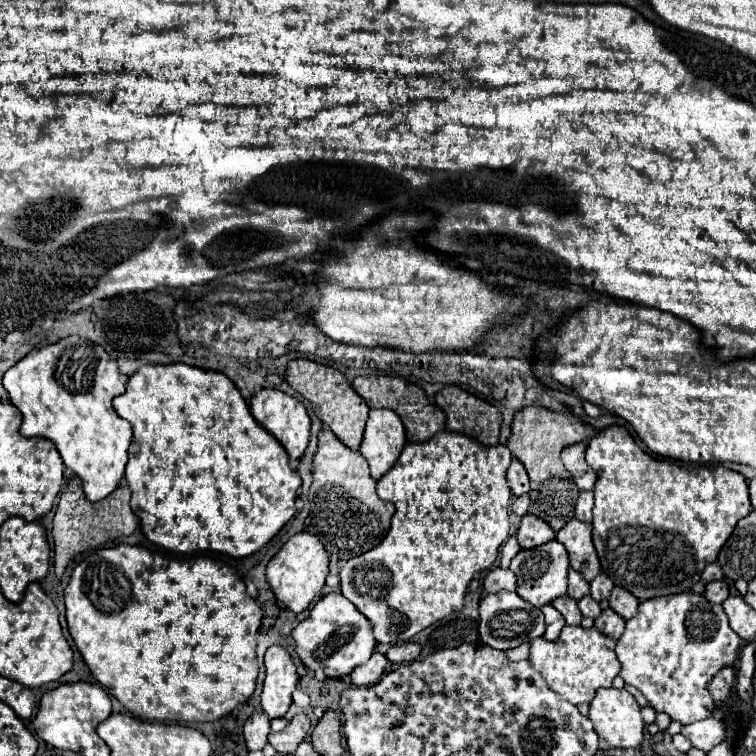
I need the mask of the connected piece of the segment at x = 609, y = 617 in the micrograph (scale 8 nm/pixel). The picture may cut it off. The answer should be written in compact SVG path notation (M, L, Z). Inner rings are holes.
M608 608L608 610L602 610L600 616L594 620L594 628L604 632L606 636L618 640L620 634L624 632L624 620L614 610Z

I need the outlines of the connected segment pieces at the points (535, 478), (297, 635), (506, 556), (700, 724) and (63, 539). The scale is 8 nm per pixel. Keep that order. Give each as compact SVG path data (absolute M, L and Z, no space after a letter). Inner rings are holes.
M528 406L514 414L512 420L512 436L508 438L508 450L514 458L518 458L528 476L530 476L530 514L542 518L548 522L556 532L574 518L574 506L578 498L578 488L574 486L572 476L564 468L560 460L562 448L568 444L576 444L582 440L588 440L596 434L596 430L590 424L582 424L572 414L562 412L550 412L542 406Z
M340 592L322 596L310 610L310 616L294 628L292 636L296 640L296 652L306 668L324 670L326 676L334 678L344 678L356 666L368 662L376 648L370 620L362 612L358 612L356 606Z
M510 536L510 538L504 542L502 550L500 550L500 566L508 568L508 566L510 566L510 560L512 560L518 552L520 552L520 546L518 546L516 538L514 538L514 536Z
M710 716L706 720L698 720L684 726L682 734L692 742L694 748L710 752L714 746L726 740L726 722L722 718Z
M78 476L70 478L60 502L58 510L54 516L54 562L56 568L64 568L70 558L74 558L80 552L100 548L102 544L116 540L120 536L130 536L138 528L138 518L130 508L130 488L128 486L118 486L110 496L106 496L100 502L90 502L86 500L82 492L82 480Z

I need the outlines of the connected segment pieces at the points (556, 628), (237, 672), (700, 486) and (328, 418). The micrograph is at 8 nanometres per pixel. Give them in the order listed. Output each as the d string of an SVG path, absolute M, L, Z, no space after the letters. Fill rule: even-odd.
M546 604L546 606L542 606L540 610L542 610L544 616L546 616L546 632L544 632L544 638L556 642L556 640L560 638L560 630L564 628L566 622L564 622L562 614L560 614L552 604Z
M120 544L114 548L102 548L96 554L90 554L82 560L64 590L66 602L66 622L68 632L80 650L84 662L88 664L92 676L106 688L126 710L142 720L158 720L158 722L214 722L226 714L230 714L238 704L244 704L256 690L258 678L258 662L256 662L256 632L260 628L262 610L258 604L246 594L246 586L236 570L220 560L210 556L162 556L154 554L142 546Z
M624 426L600 430L586 450L586 462L598 474L594 484L594 520L592 542L598 552L604 574L616 586L624 586L640 602L656 596L688 592L702 576L706 564L718 558L720 548L732 534L736 522L752 512L746 478L722 464L696 466L694 470L668 460L656 460L642 452Z
M298 358L298 360L288 362L286 382L312 404L314 414L322 420L322 424L326 428L330 428L338 436L338 440L342 444L346 444L350 450L358 450L370 408L356 394L356 390L350 386L350 382L346 380L346 376L340 370L306 360L306 358Z

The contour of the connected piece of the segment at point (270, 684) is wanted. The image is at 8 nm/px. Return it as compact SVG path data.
M270 646L264 656L264 664L266 680L260 696L262 710L270 718L282 718L288 712L288 704L292 704L292 692L298 684L296 666L282 646Z

